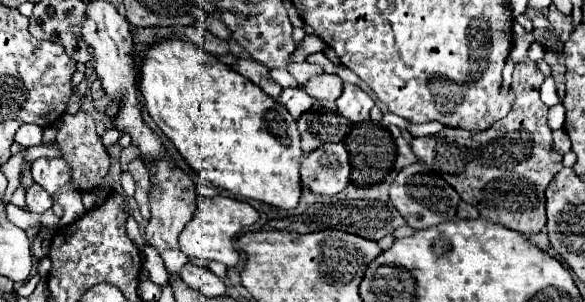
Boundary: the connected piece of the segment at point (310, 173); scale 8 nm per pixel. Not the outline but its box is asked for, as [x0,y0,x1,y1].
[302,143,350,195]

